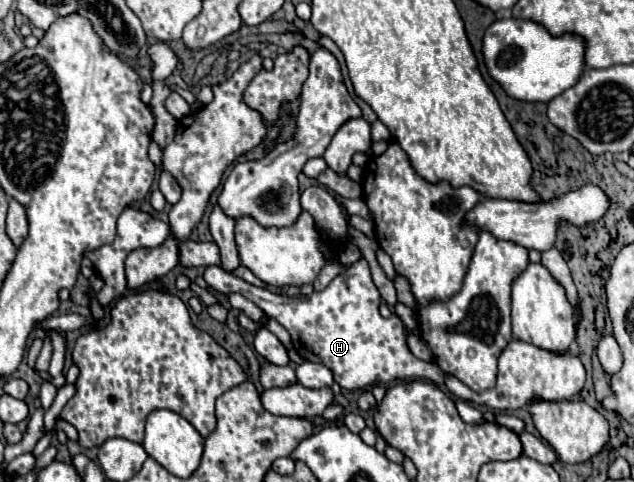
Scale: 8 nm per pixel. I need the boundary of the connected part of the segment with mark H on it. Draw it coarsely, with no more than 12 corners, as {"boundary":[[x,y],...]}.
{"boundary":[[367,260],[309,296],[203,274],[277,320],[303,360],[345,390],[425,378],[395,314],[379,314]]}

